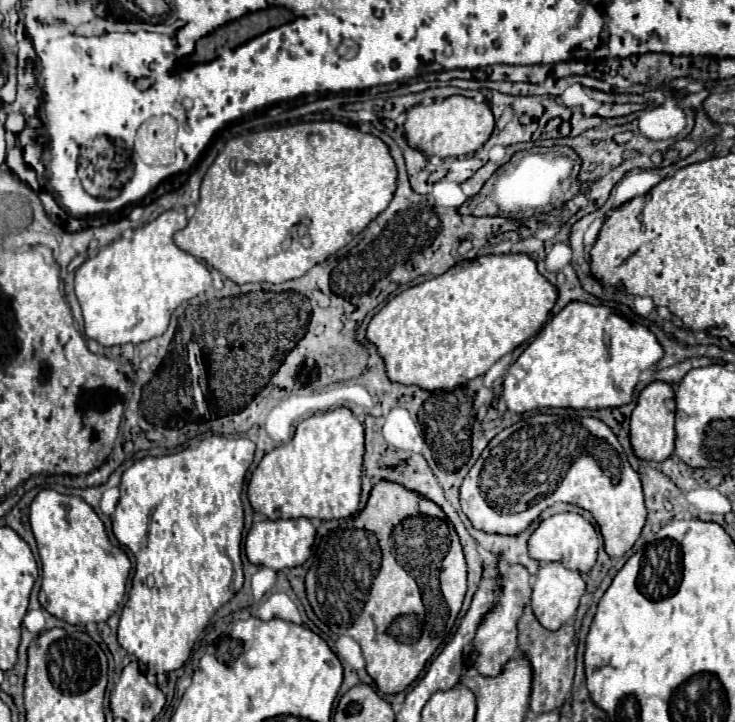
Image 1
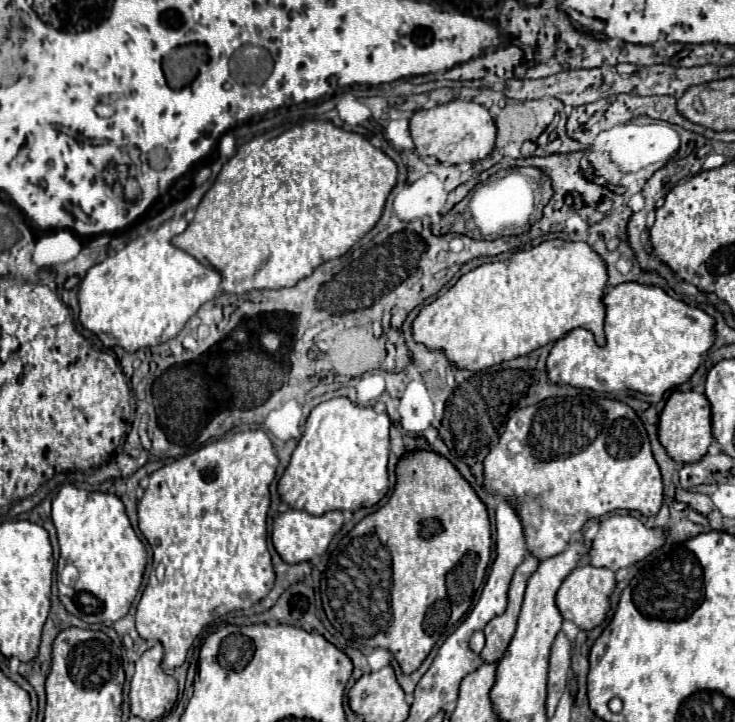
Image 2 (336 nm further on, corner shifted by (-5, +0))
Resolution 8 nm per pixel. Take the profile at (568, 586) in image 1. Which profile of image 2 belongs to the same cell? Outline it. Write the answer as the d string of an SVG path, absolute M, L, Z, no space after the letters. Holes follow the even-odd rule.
M591 564L585 566L577 566L561 584L561 588L557 590L555 602L557 608L561 612L561 616L569 622L573 622L575 626L579 626L581 630L591 630L597 624L601 624L605 620L605 614L609 610L609 594L613 592L615 586L615 572L609 568L595 568Z

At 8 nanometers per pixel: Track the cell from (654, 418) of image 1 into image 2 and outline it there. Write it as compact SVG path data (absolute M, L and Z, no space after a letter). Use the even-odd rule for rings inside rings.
M675 390L665 402L665 408L659 416L659 428L657 428L657 438L661 446L667 450L667 454L675 462L697 462L699 458L705 456L709 444L713 442L711 436L711 412L709 412L709 400L699 394L699 392L681 392Z

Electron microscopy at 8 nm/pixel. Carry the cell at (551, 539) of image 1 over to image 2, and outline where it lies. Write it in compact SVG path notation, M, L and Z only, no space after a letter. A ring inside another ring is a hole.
M609 516L599 522L599 532L591 540L591 548L587 556L593 566L605 566L611 570L619 570L619 568L627 568L635 564L637 560L643 560L653 550L657 550L657 546L661 544L663 544L663 530L647 528L633 516Z

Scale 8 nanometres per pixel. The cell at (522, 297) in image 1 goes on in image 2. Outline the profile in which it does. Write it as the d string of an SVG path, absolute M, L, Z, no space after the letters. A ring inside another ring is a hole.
M547 240L547 242L541 242L539 246L533 246L529 250L517 250L513 252L507 260L501 260L501 262L491 262L491 264L481 264L479 268L463 274L443 296L435 298L431 304L423 306L421 312L417 314L417 318L413 320L411 324L411 334L413 334L413 340L417 344L423 344L427 350L441 350L447 360L461 368L461 370L483 370L483 368L491 368L495 364L501 364L501 362L509 362L513 358L519 358L519 356L527 356L529 352L545 346L545 344L553 344L555 340L563 338L569 330L573 328L585 328L589 332L593 332L597 336L597 342L605 342L603 340L603 318L605 318L605 306L601 302L601 296L605 292L605 286L607 286L607 274L605 274L605 264L601 262L601 258L597 258L597 254L593 254L593 250L589 250L589 246L585 242L563 242L563 240Z

